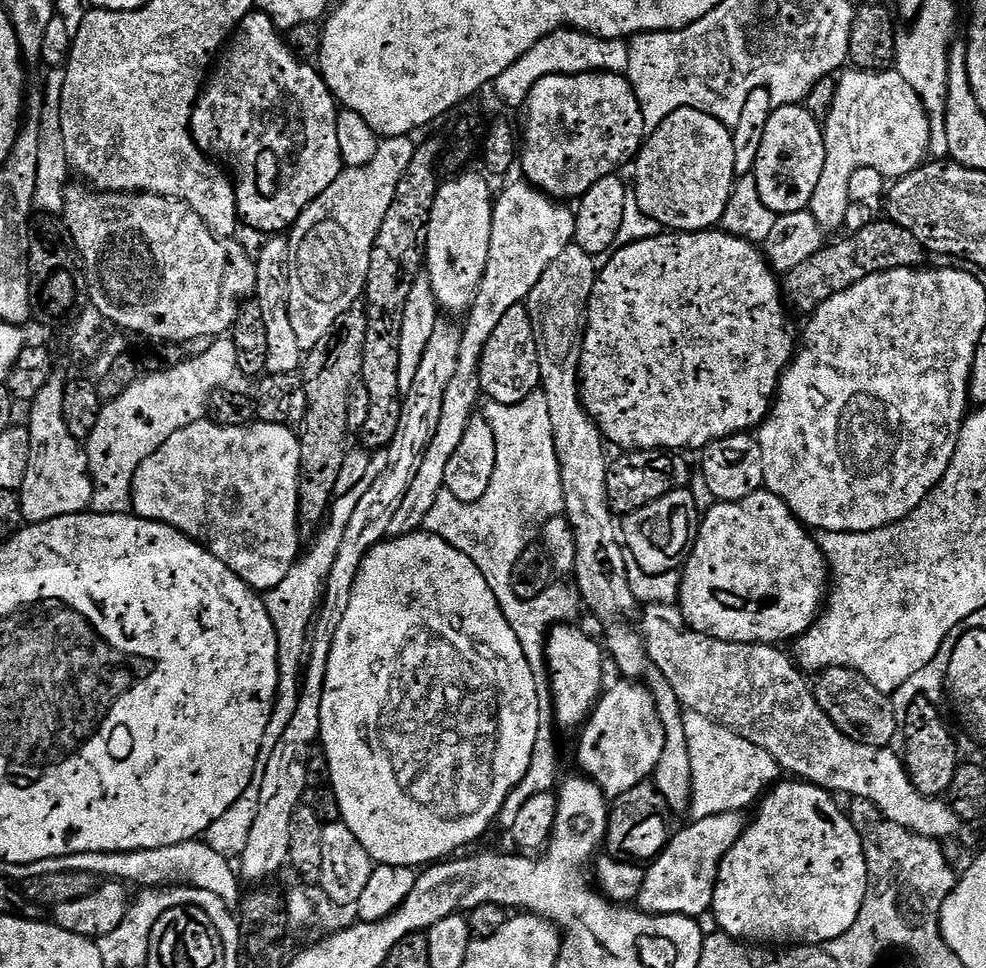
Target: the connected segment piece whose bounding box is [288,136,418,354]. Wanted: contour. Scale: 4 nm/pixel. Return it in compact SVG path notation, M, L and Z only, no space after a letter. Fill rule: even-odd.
M390 136L381 139L376 145L376 153L374 158L370 158L368 164L360 164L356 168L345 167L340 173L340 177L335 180L322 194L318 194L318 198L314 198L304 208L304 213L296 219L296 223L291 225L290 235L288 236L288 249L290 250L290 262L288 263L288 309L290 310L290 322L294 325L294 334L298 337L298 346L301 353L308 353L314 346L318 346L318 342L325 337L326 332L330 330L334 322L339 316L353 307L357 303L356 296L363 297L368 287L368 271L370 270L370 262L372 261L371 251L374 250L375 239L378 238L378 232L382 228L382 222L386 219L387 211L390 210L391 203L394 202L395 191L398 190L398 184L402 181L402 176L409 169L410 162L418 152L418 146L415 144L412 136ZM340 272L352 272L352 280L348 276L340 276Z

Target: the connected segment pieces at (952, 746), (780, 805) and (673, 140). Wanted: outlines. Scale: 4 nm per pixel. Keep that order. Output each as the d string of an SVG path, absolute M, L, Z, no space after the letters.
M916 700L902 712L902 759L908 775L912 777L917 789L926 796L943 797L951 789L951 776L956 773L956 744L952 732L944 721L944 716L928 700Z
M799 778L789 779L789 784L780 782L767 793L764 805L760 808L760 813L756 816L756 821L752 825L745 827L741 831L740 838L736 844L724 855L724 861L720 863L720 870L716 874L716 889L710 909L711 915L716 915L719 931L728 936L737 937L745 942L772 942L775 936L804 936L808 942L829 942L849 930L854 920L858 917L859 908L862 906L863 896L870 885L867 874L866 858L864 857L863 842L855 826L849 820L849 813L836 805L837 797L832 792L817 784L805 782Z
M698 106L679 107L654 128L634 158L636 180L634 204L646 216L679 232L709 231L723 221L725 208L736 181L734 142L731 129Z

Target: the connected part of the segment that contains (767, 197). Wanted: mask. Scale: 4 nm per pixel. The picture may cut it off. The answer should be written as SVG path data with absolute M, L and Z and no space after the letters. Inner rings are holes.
M784 102L781 108L769 115L765 134L762 137L761 149L755 164L754 175L758 194L770 211L777 214L785 212L802 212L811 205L812 195L818 186L818 178L822 178L823 163L826 162L826 146L824 145L824 130L821 121L815 120L799 103Z

